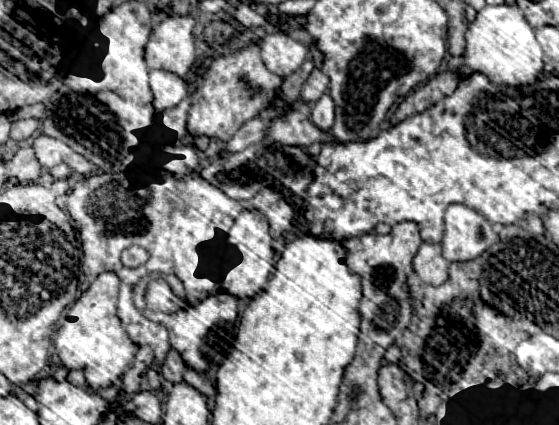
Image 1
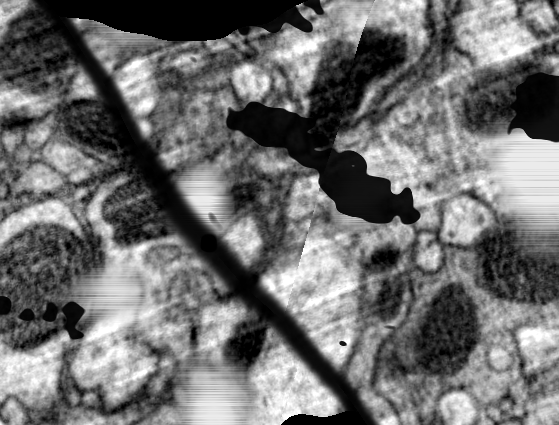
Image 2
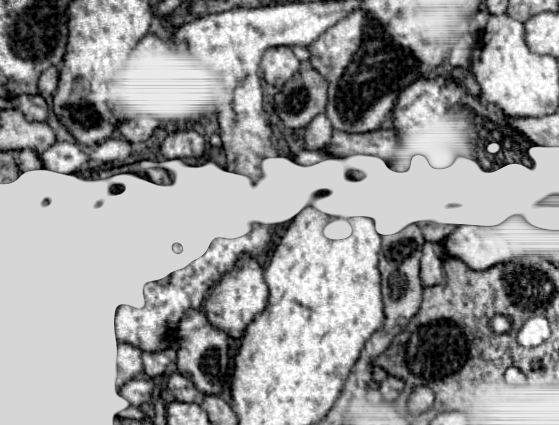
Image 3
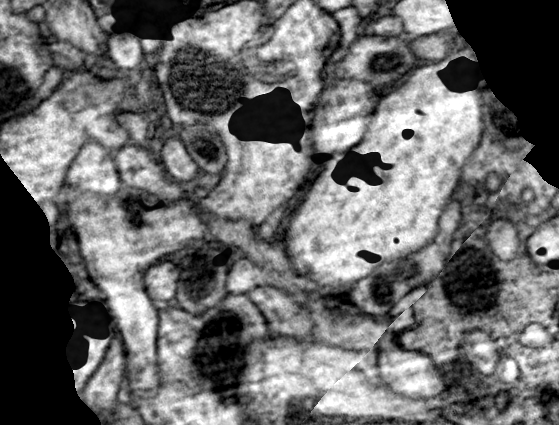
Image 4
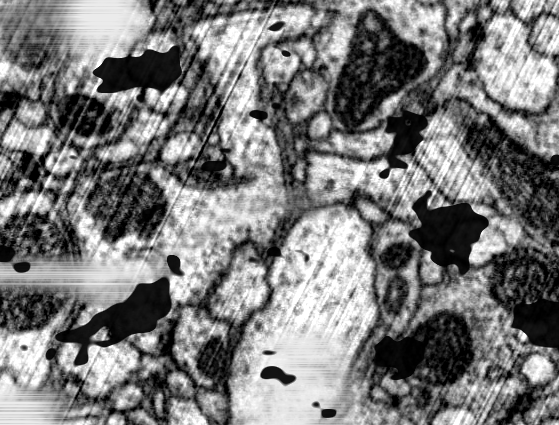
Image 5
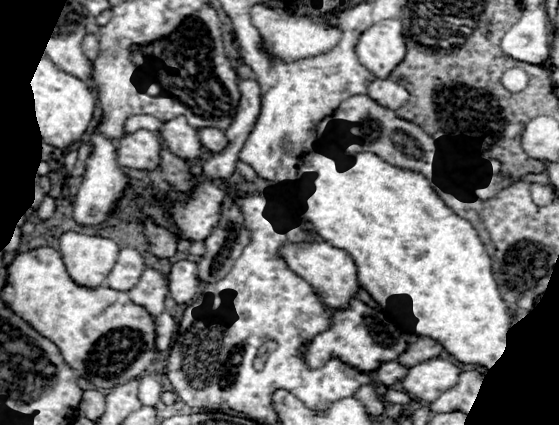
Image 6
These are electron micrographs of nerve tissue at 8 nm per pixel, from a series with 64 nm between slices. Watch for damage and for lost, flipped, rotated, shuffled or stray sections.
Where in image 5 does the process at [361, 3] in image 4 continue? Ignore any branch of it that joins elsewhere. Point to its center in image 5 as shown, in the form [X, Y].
[129, 396]

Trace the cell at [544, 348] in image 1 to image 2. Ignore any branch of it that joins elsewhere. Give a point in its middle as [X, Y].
[541, 345]

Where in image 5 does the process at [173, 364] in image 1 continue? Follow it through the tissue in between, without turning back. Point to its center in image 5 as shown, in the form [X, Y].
[179, 384]

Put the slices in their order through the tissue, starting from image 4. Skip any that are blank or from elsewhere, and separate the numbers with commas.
4, 3, 5, 6, 2, 1

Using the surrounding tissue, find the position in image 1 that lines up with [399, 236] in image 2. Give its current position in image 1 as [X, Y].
[403, 248]

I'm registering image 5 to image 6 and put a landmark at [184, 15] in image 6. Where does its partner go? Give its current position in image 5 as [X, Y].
[422, 46]

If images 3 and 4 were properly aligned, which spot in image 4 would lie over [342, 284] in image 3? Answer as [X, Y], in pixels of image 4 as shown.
[380, 219]

